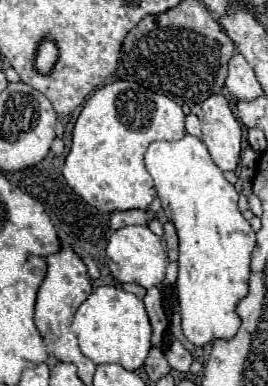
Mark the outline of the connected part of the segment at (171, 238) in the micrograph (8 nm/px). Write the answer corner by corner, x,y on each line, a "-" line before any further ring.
165,222
165,242
167,242
167,256
171,262
177,260
177,234
175,234
175,226
171,222

